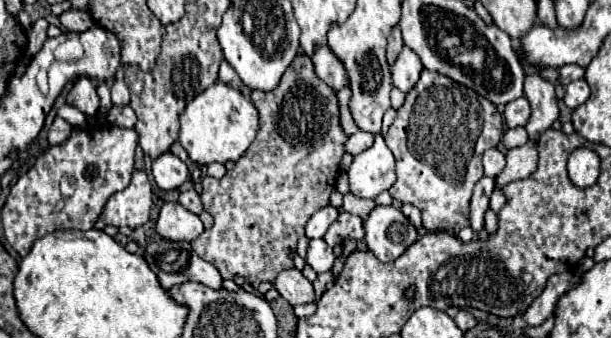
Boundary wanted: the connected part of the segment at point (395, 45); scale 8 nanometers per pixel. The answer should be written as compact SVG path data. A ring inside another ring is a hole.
M397 25L397 27L391 31L389 43L387 43L387 59L389 59L391 65L393 65L393 61L397 59L401 47L403 47L403 39L401 39L401 29L399 29L399 25Z

